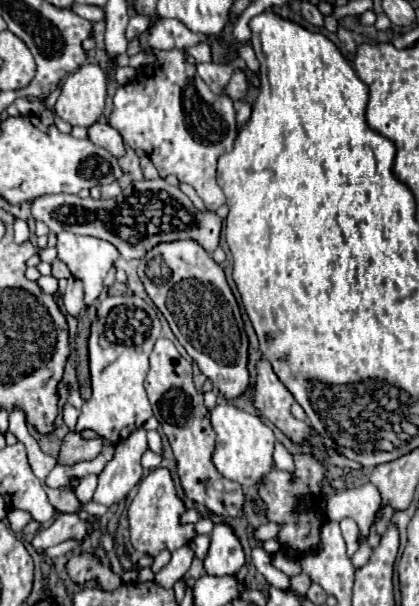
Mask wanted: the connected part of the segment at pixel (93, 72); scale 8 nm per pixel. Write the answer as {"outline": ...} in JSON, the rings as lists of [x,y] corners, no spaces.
{"outline":[[[84,64],[72,72],[54,104],[54,114],[72,126],[92,126],[104,112],[106,72],[98,64]]]}

